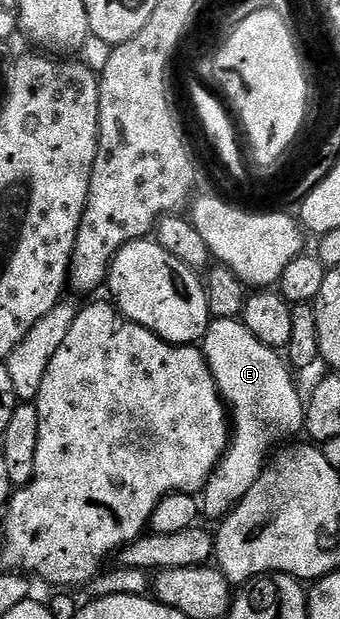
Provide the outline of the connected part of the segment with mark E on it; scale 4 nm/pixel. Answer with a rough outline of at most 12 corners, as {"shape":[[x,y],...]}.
{"shape":[[236,318],[203,353],[231,415],[203,491],[220,520],[304,431],[286,359]]}

